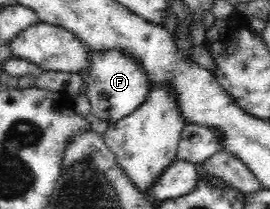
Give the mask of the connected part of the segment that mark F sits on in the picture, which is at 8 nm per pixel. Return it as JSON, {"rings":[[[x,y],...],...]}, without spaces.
{"rings":[[[87,47],[87,71],[75,72],[81,75],[80,94],[85,94],[90,102],[89,117],[107,121],[120,121],[133,112],[148,96],[150,82],[146,70],[133,57],[121,50],[90,50]]]}

